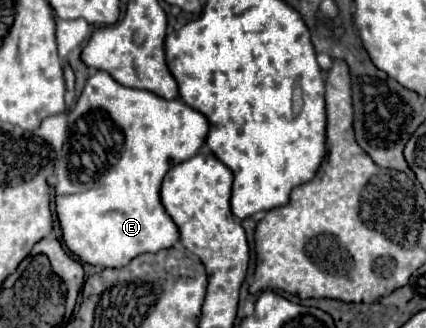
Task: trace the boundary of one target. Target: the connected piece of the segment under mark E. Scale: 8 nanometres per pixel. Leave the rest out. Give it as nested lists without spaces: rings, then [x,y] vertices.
[[[94,72],[76,106],[68,112],[68,142],[54,170],[58,176],[56,214],[70,252],[92,266],[122,268],[140,254],[172,248],[180,234],[160,202],[160,184],[172,166],[198,154],[208,128],[206,116],[180,98],[166,100],[150,90],[122,86],[108,72]]]

